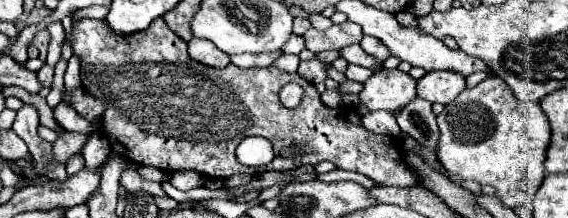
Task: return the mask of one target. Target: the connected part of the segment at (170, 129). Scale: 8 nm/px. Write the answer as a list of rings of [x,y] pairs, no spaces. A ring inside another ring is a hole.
[[[82,18],[72,24],[72,34],[66,36],[64,42],[72,44],[74,54],[80,58],[82,66],[82,84],[86,92],[104,102],[106,110],[102,114],[102,134],[110,142],[112,152],[122,154],[130,162],[138,162],[144,166],[154,166],[166,172],[174,170],[196,170],[208,178],[230,178],[232,174],[262,174],[268,170],[294,170],[302,164],[316,164],[322,160],[330,160],[336,168],[352,170],[368,176],[376,184],[382,186],[422,186],[420,176],[404,162],[402,142],[398,138],[374,134],[362,126],[362,116],[356,108],[328,108],[322,104],[318,90],[314,84],[304,80],[298,74],[286,74],[274,66],[270,68],[248,68],[242,70],[234,64],[226,68],[210,68],[190,58],[188,42],[176,36],[164,18],[156,18],[146,30],[134,34],[114,34],[114,30],[106,24],[106,20]],[[288,82],[296,82],[304,88],[302,104],[298,108],[286,108],[280,102],[280,90]],[[244,136],[264,136],[272,142],[276,158],[268,166],[250,168],[242,166],[234,150]],[[298,144],[300,152],[292,158],[282,158],[280,150]]]

